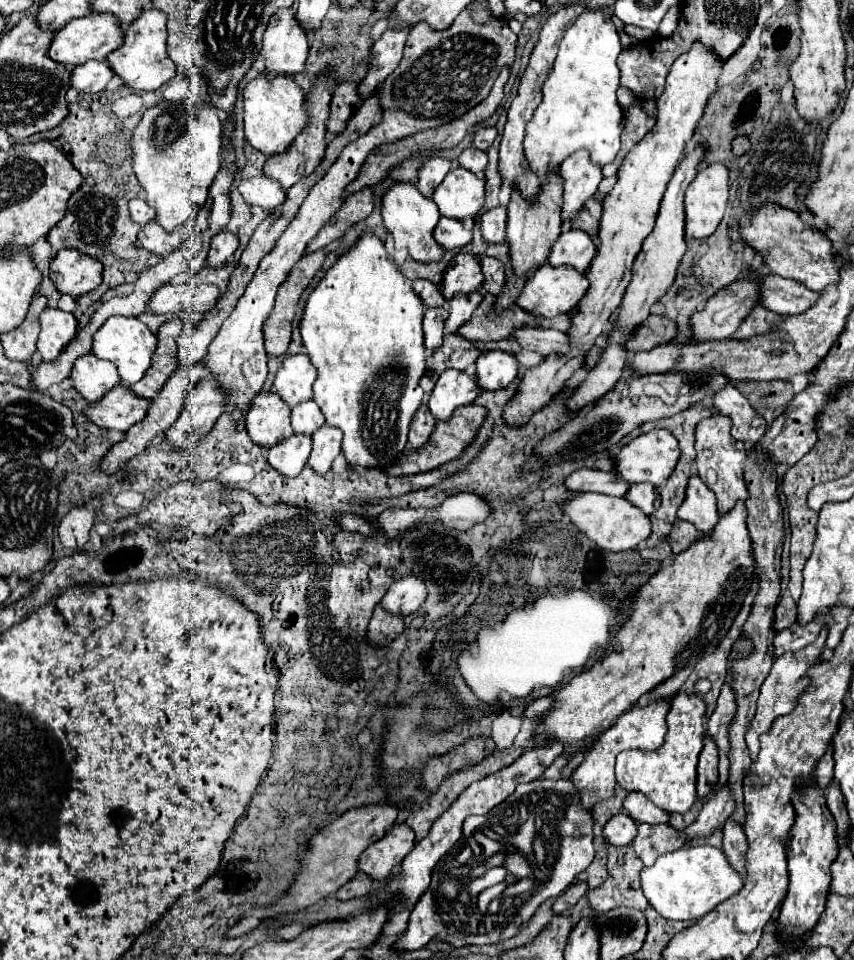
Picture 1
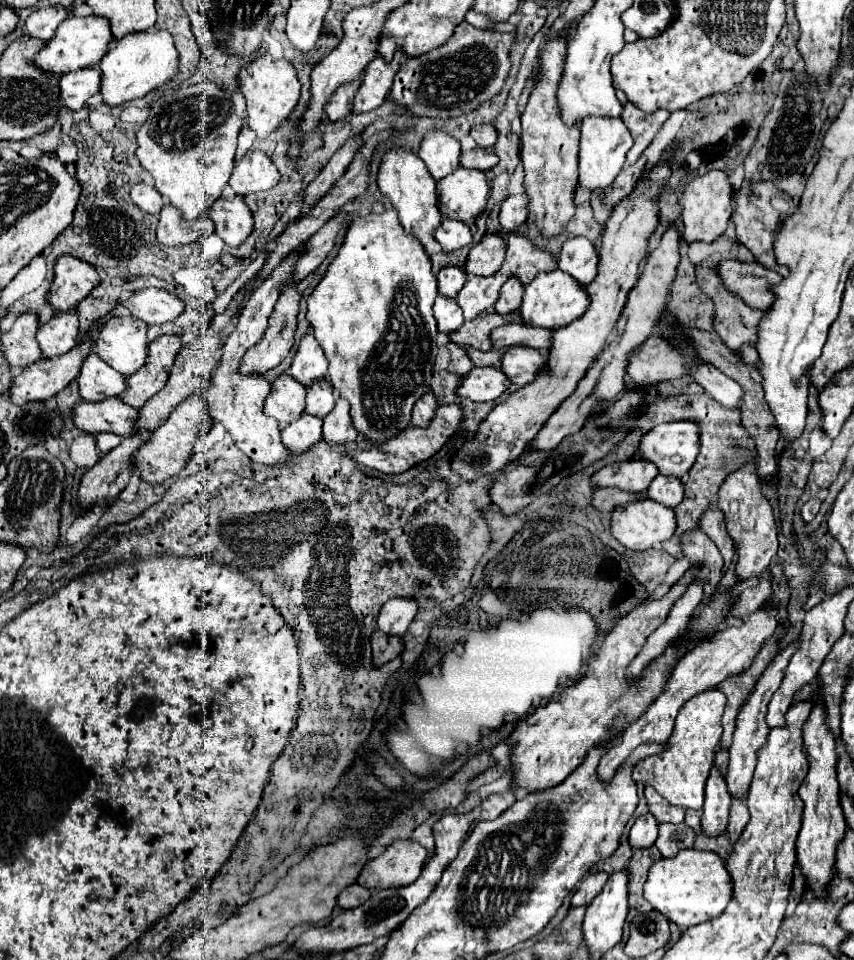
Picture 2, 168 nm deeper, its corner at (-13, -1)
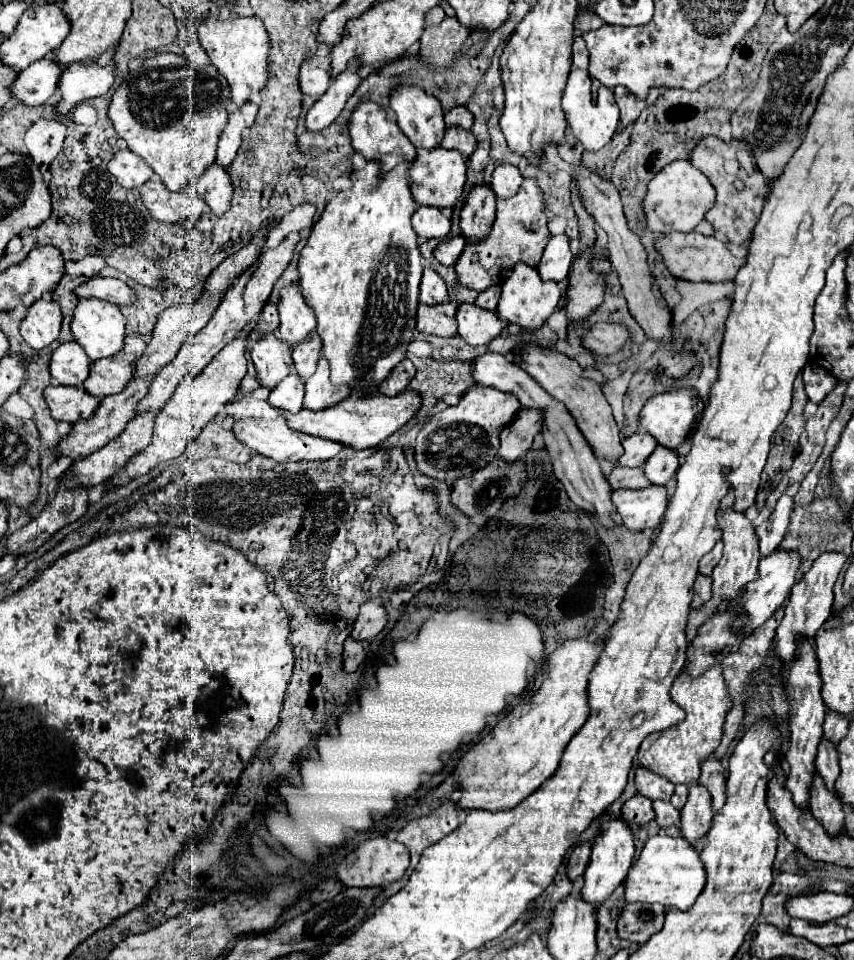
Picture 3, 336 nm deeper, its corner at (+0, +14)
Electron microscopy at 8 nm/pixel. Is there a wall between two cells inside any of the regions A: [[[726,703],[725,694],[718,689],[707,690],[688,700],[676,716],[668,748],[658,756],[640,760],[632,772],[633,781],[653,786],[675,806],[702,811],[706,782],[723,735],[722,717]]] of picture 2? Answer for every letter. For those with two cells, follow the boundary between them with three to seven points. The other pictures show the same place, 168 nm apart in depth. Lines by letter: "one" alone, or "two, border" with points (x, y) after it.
A: one

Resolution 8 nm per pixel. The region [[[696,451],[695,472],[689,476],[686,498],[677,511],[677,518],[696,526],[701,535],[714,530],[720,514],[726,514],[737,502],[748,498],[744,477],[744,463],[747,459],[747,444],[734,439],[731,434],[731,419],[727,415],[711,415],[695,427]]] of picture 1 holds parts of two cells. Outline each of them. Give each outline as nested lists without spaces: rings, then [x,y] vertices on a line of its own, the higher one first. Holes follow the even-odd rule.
[[[711,415],[695,427],[696,451],[695,470],[703,483],[715,494],[719,514],[726,514],[737,502],[748,498],[744,477],[744,463],[747,459],[747,444],[734,439],[731,434],[731,419],[727,415]]]
[[[696,471],[689,476],[687,485],[686,498],[678,508],[677,518],[685,519],[696,526],[701,535],[707,535],[714,530],[720,518],[715,494],[702,482]]]

